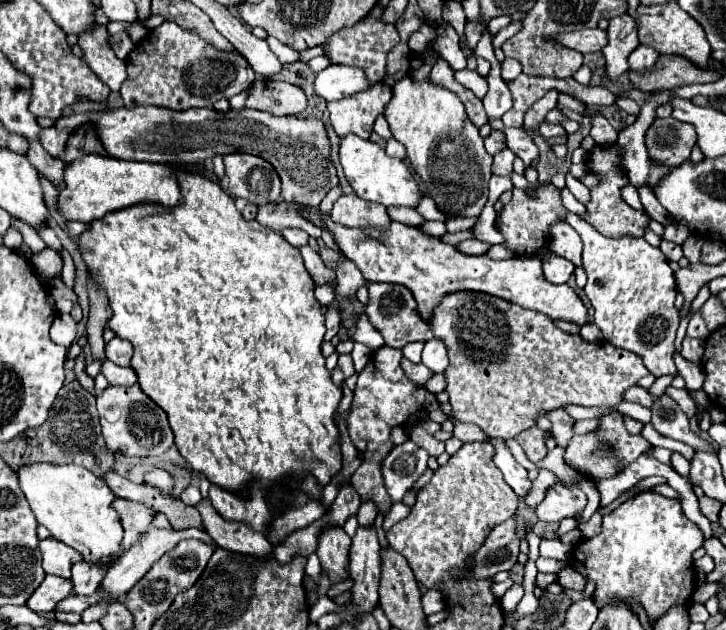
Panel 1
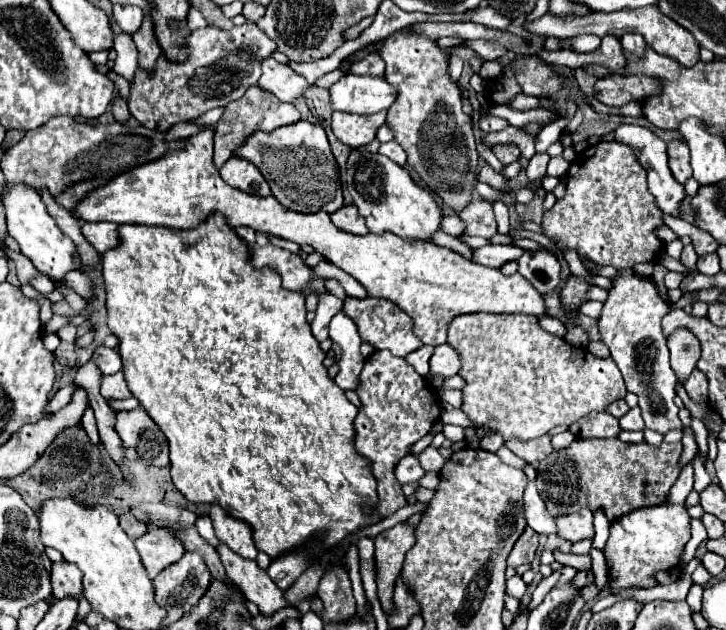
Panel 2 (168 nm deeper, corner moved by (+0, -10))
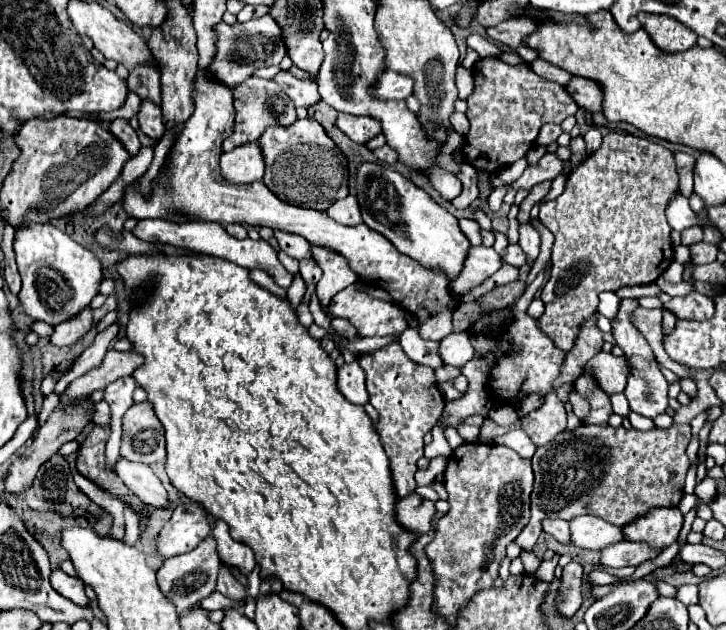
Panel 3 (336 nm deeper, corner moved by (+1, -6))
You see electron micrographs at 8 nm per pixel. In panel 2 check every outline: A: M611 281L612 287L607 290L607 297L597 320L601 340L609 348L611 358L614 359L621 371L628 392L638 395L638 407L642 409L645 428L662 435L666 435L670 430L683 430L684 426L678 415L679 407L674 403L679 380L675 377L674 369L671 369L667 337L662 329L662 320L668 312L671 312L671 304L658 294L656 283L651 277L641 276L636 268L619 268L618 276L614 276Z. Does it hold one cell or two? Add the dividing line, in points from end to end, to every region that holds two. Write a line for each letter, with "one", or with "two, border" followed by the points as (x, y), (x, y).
A: one

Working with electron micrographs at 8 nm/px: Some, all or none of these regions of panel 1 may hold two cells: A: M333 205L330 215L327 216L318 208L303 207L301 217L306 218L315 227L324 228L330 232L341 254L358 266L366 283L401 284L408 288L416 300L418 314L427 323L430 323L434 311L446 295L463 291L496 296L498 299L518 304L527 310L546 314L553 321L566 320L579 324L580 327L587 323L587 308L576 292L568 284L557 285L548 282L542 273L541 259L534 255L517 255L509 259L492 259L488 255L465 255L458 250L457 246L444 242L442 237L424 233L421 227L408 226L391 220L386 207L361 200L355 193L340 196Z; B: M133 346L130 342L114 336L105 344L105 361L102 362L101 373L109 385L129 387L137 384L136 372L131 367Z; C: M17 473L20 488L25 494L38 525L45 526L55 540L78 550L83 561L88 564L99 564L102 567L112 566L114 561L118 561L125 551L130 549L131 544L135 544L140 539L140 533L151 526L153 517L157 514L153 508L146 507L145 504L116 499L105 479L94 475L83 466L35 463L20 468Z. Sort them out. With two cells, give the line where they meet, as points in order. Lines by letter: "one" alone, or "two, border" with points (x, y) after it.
A: two, border (330, 215), (334, 221), (352, 227), (385, 226), (391, 220)
B: two, border (105, 359), (107, 358), (119, 365), (130, 367)
C: two, border (115, 498), (112, 505), (118, 513), (123, 529), (121, 546), (124, 551)

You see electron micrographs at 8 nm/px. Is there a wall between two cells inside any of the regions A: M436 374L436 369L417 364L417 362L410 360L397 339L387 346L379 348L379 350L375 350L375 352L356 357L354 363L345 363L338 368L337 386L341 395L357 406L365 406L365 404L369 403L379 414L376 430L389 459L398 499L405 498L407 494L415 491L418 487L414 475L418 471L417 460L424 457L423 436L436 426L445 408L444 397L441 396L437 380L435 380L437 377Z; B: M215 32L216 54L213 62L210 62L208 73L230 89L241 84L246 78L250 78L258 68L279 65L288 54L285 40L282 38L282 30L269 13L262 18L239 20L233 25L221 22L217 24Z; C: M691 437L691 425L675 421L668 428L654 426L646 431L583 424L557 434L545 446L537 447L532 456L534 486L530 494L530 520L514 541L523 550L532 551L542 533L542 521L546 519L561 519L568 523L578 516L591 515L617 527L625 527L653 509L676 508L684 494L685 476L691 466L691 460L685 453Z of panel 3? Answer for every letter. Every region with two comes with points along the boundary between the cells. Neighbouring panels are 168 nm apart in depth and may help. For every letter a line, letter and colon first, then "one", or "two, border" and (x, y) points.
A: two, border (355, 361), (364, 373), (368, 402)
B: one
C: one

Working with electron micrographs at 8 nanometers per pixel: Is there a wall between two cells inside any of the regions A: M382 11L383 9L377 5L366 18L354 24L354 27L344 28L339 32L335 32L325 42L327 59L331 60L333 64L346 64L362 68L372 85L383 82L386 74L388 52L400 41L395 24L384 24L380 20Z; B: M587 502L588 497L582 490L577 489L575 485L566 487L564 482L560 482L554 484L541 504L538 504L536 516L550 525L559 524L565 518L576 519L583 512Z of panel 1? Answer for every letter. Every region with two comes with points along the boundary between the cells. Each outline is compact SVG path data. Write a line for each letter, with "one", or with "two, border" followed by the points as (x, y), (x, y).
A: one
B: one

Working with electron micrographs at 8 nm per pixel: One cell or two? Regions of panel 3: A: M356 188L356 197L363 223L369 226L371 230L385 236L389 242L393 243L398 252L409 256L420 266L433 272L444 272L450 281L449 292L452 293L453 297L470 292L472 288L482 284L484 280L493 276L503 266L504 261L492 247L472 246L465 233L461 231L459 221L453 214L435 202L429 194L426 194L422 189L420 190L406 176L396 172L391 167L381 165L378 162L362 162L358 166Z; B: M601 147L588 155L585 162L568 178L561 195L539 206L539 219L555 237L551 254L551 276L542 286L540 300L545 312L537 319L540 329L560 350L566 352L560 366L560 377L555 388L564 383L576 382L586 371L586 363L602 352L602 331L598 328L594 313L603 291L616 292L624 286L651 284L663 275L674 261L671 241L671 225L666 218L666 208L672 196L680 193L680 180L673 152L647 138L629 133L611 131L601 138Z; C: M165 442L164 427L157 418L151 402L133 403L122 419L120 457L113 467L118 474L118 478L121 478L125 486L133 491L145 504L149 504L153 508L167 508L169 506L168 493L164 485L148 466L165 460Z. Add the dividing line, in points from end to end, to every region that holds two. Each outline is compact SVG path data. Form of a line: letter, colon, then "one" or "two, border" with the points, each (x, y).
A: two, border (471, 245), (464, 258), (462, 270), (450, 281)
B: two, border (593, 315), (579, 327), (575, 340), (566, 353)
C: two, border (120, 457), (134, 461), (147, 465)

